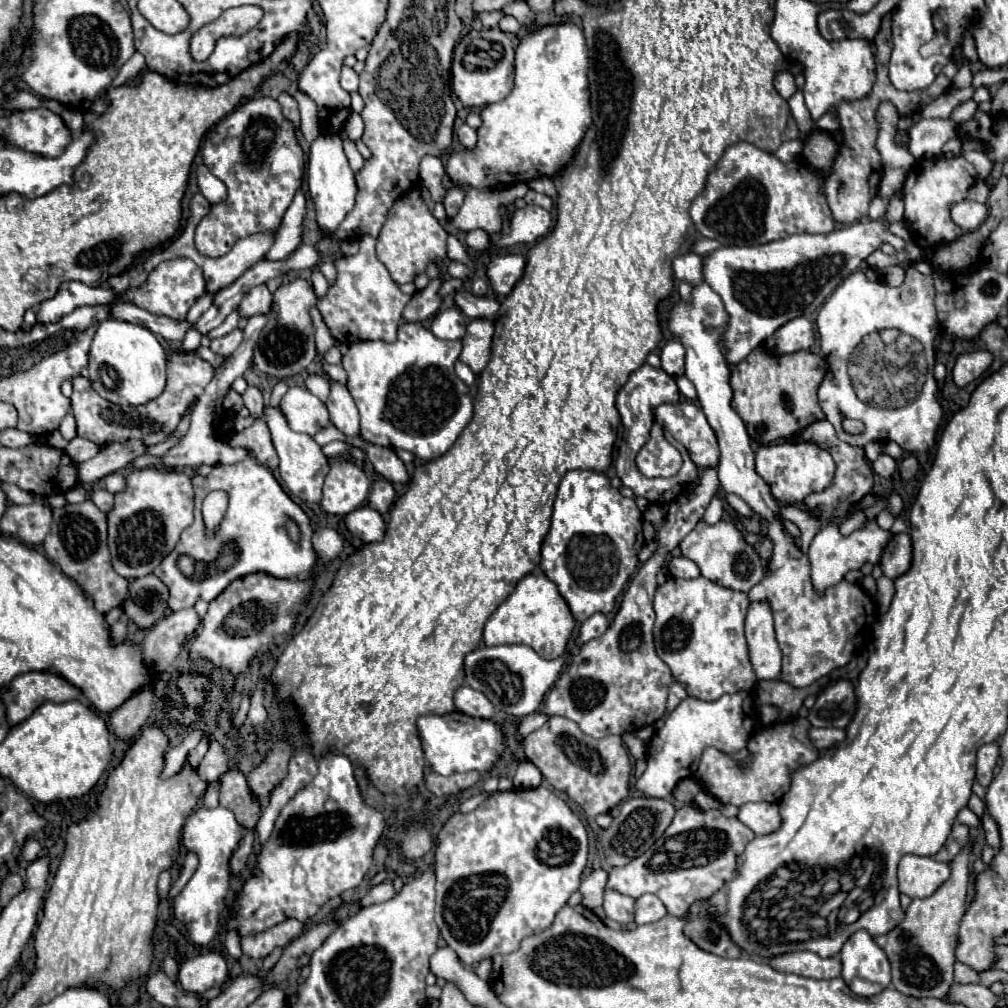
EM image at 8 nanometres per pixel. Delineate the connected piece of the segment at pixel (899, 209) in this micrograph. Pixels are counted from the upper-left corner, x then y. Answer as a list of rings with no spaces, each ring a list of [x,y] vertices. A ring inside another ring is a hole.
[[[891,197],[891,201],[889,201],[889,207],[887,207],[887,219],[891,221],[891,223],[895,223],[895,221],[903,221],[903,201],[901,201],[901,197]]]

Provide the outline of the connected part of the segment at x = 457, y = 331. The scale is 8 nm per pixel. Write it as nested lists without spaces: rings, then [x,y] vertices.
[[[455,307],[435,315],[431,331],[439,339],[461,339],[465,335],[465,319]]]

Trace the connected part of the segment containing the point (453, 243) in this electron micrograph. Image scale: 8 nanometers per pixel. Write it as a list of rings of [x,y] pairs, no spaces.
[[[449,235],[448,237],[449,238],[447,238],[447,256],[451,260],[466,264],[470,268],[474,267],[475,263],[464,251],[463,244],[457,238],[453,238],[455,237],[453,235]]]

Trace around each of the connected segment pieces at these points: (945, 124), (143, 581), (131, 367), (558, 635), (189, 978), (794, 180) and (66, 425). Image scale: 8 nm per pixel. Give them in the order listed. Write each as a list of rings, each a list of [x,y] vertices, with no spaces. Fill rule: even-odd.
[[[921,119],[909,131],[909,151],[915,159],[939,157],[941,147],[957,137],[957,123],[951,119]]]
[[[155,575],[133,579],[129,589],[131,599],[127,605],[123,605],[123,611],[139,629],[149,629],[167,615],[169,593],[163,581],[159,581]]]
[[[111,317],[99,321],[89,349],[87,369],[91,375],[89,377],[91,385],[101,397],[117,405],[147,403],[159,397],[159,393],[163,393],[165,365],[167,365],[167,353],[147,327]]]
[[[527,575],[489,617],[489,621],[485,623],[483,641],[485,645],[523,643],[535,649],[535,653],[539,653],[539,657],[543,659],[555,659],[567,649],[573,629],[575,617],[571,615],[567,601],[559,595],[557,585],[545,575]]]
[[[203,953],[187,959],[179,967],[177,981],[187,993],[205,993],[211,987],[221,987],[227,979],[227,963],[219,953]]]
[[[739,141],[723,153],[717,169],[709,173],[705,189],[695,197],[691,205],[691,219],[703,237],[715,239],[721,245],[761,245],[795,233],[831,233],[835,229],[835,221],[827,199],[819,189],[821,185],[823,179],[805,163],[781,163],[773,153],[761,151],[747,141]]]
[[[67,413],[67,417],[61,421],[59,433],[61,433],[63,439],[67,439],[67,441],[71,441],[71,439],[77,435],[77,431],[75,431],[75,419],[71,417],[71,413]]]

